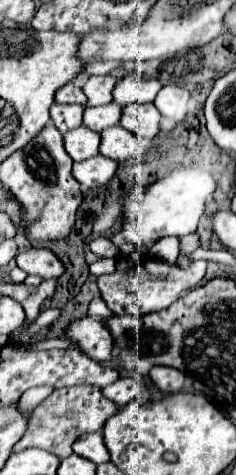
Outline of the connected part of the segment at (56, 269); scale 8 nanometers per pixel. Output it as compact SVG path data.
M31 248L25 250L21 254L17 254L17 266L21 270L25 270L27 274L35 274L41 276L43 280L51 280L51 278L59 278L63 274L63 264L59 262L59 258L47 250L47 248Z

